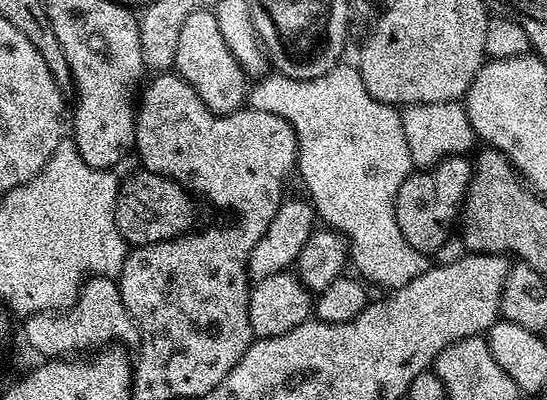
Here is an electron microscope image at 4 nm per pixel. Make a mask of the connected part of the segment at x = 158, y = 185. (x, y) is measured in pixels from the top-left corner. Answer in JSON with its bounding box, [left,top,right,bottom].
[115,168,197,247]

